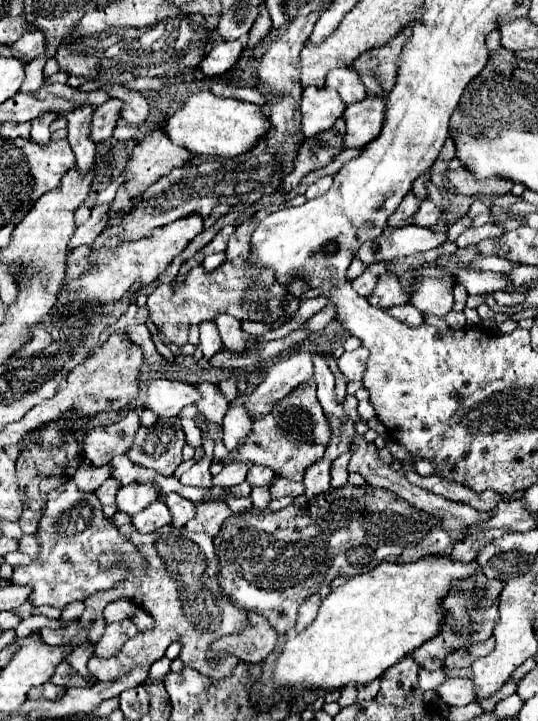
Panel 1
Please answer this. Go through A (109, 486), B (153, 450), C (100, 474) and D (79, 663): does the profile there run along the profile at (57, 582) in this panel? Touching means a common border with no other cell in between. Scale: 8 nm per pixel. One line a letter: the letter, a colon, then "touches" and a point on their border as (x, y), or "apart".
A: touches (102, 506)
B: apart
C: touches (79, 489)
D: apart

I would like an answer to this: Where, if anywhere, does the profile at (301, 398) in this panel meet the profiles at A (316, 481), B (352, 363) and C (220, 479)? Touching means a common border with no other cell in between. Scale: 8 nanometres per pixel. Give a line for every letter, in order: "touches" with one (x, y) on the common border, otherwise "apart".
A: touches (308, 467)
B: apart
C: touches (244, 460)

